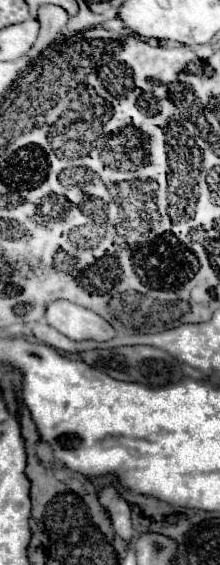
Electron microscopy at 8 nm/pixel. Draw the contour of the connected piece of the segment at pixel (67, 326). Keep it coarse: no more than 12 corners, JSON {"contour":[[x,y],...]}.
{"contour":[[66,300],[46,320],[70,340],[106,342],[116,330],[102,316]]}

